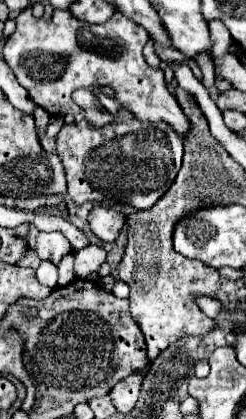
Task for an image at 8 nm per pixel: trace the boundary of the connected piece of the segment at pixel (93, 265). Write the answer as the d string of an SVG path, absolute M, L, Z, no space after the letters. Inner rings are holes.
M91 244L75 252L75 274L79 278L87 278L89 274L97 272L103 262L105 262L105 250L101 250L101 246Z

